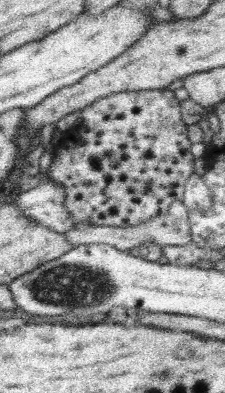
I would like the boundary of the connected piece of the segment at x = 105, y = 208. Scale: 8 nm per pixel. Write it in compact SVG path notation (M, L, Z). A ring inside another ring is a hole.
M168 89L132 91L114 93L101 97L84 109L80 110L80 118L72 127L63 132L58 144L54 148L54 159L49 167L49 179L58 182L65 191L65 206L70 212L75 228L84 230L92 225L96 227L138 227L148 223L151 217L167 214L168 208L175 201L182 201L184 197L184 185L194 171L194 156L190 152L192 143L188 140L188 124L182 119L180 102L175 94Z

